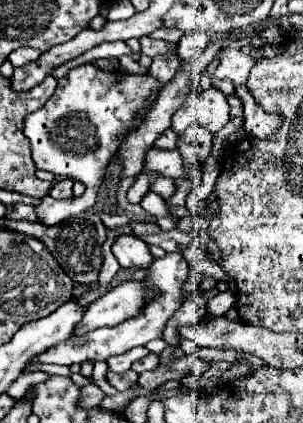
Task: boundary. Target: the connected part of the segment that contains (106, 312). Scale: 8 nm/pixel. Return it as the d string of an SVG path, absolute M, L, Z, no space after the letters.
M139 280L121 282L105 296L89 304L89 308L85 310L85 318L81 318L81 322L77 324L73 338L89 334L99 326L117 326L125 318L135 316L143 308L143 302L147 298L145 290L145 284Z

